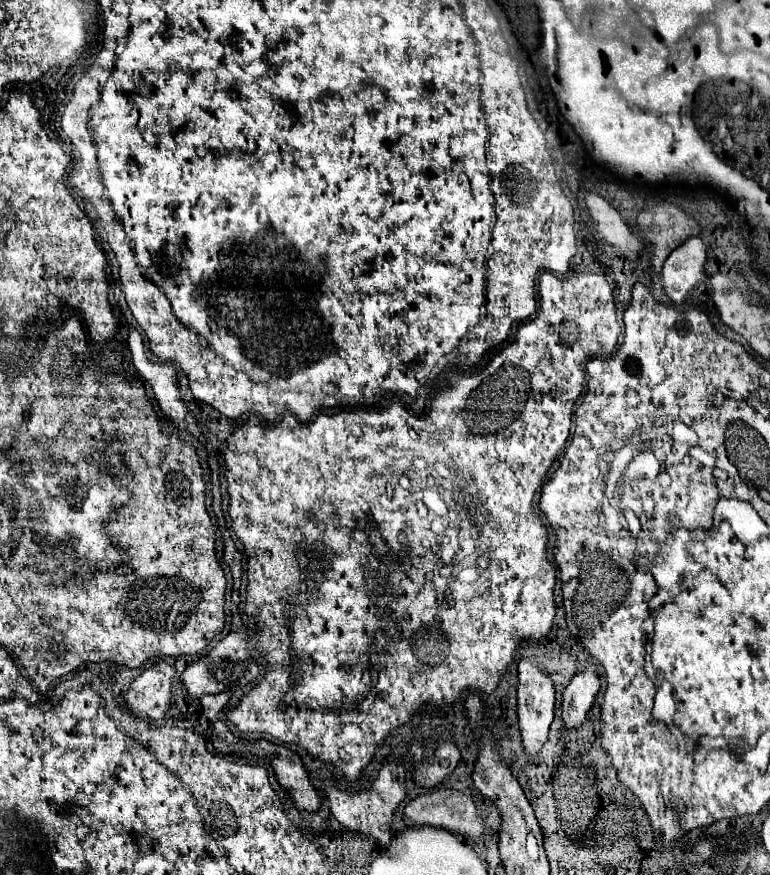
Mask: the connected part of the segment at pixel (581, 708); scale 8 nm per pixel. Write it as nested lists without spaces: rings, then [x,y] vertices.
[[[587,670],[577,674],[567,688],[563,690],[563,704],[561,704],[561,718],[567,730],[577,728],[585,722],[585,716],[599,692],[599,676],[595,670]]]

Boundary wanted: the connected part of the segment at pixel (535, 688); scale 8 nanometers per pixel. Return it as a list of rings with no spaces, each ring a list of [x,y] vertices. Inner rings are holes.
[[[521,658],[519,662],[519,686],[517,686],[517,714],[519,714],[519,732],[523,740],[523,750],[529,758],[535,758],[543,744],[547,742],[547,732],[553,722],[553,706],[555,706],[555,690],[549,680],[533,662]]]

